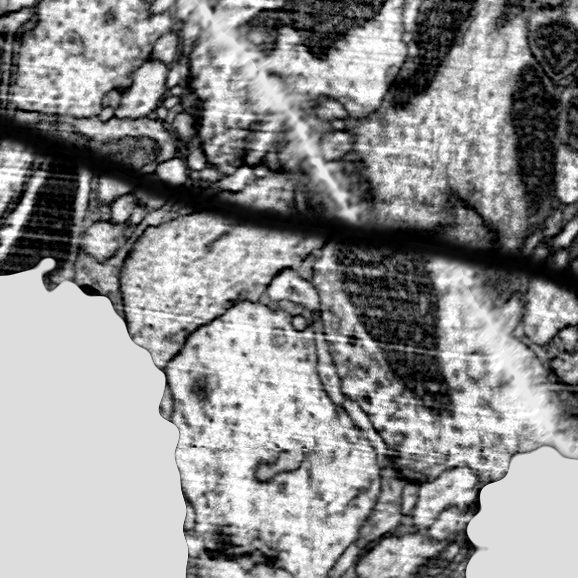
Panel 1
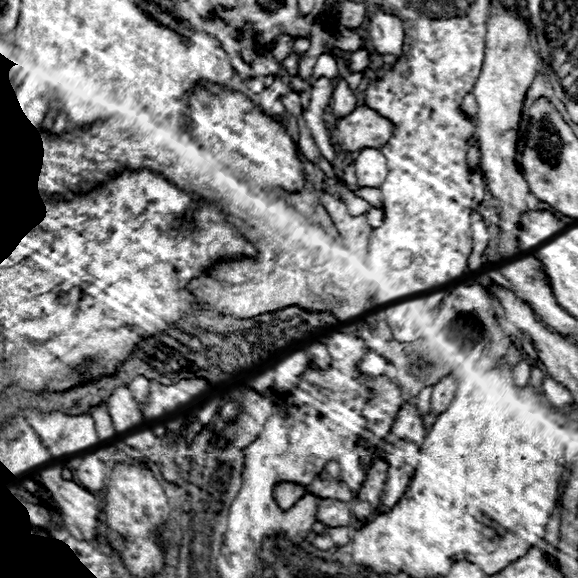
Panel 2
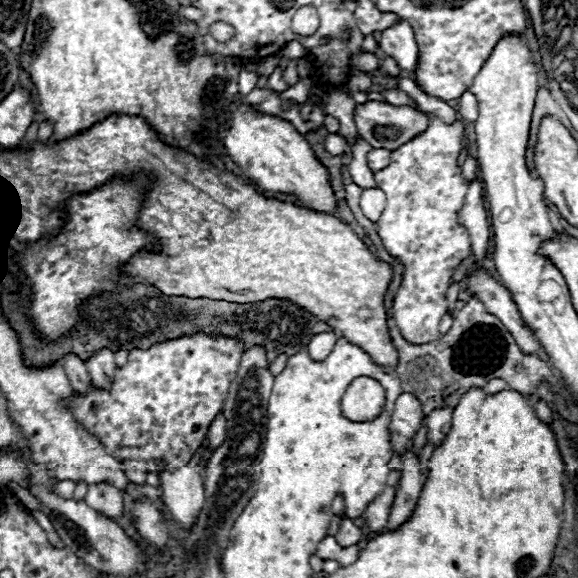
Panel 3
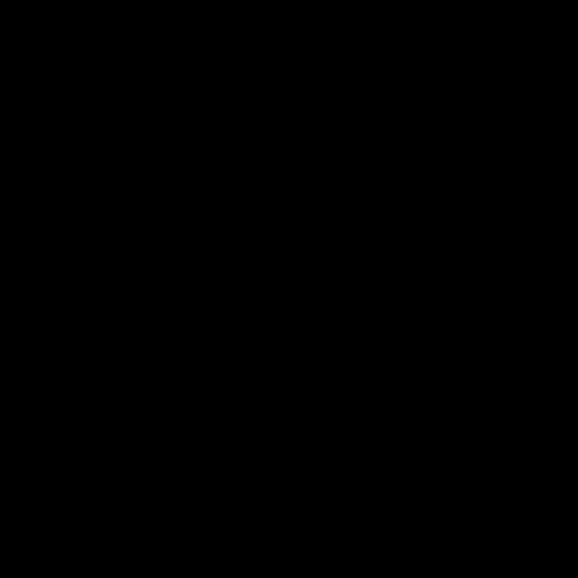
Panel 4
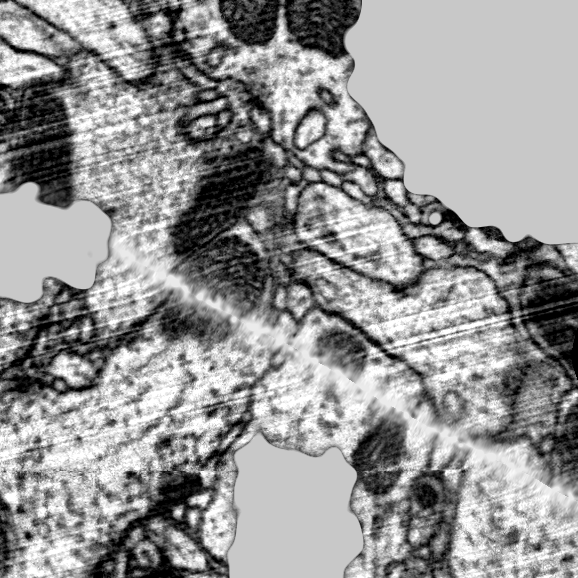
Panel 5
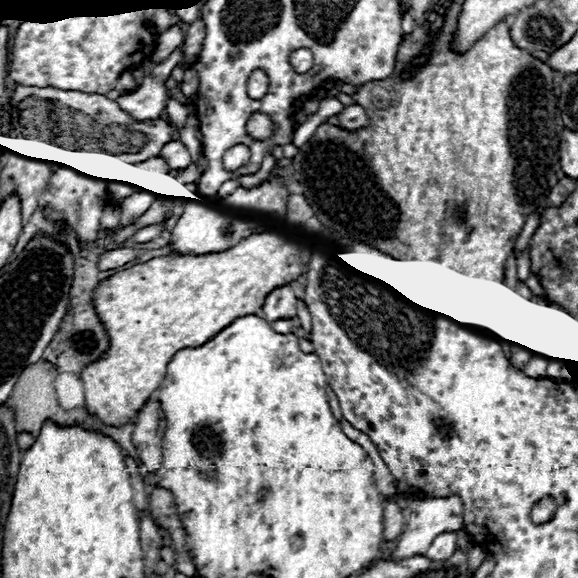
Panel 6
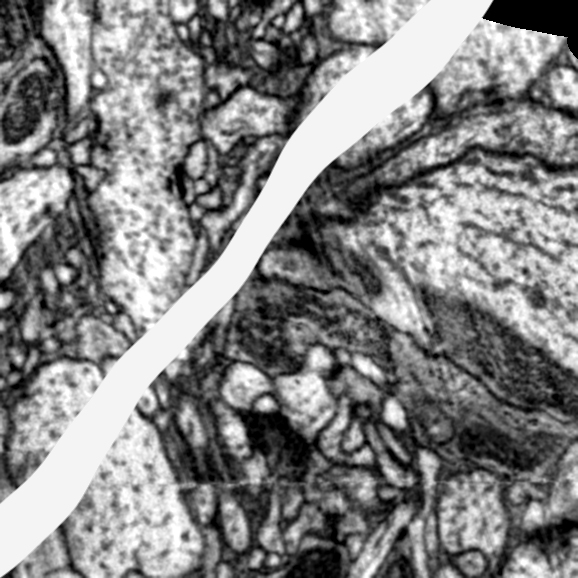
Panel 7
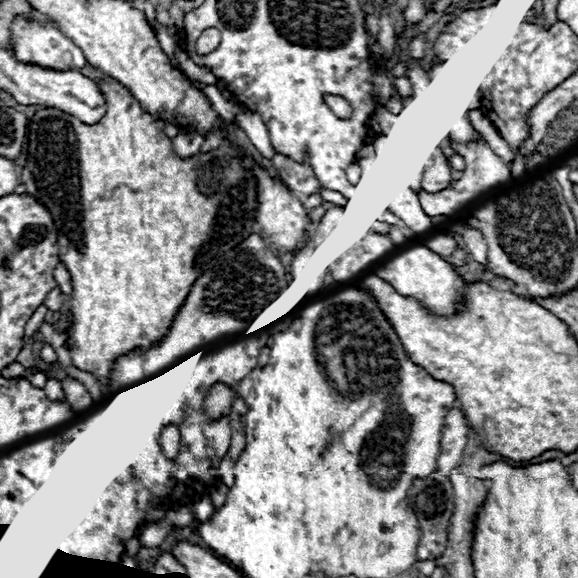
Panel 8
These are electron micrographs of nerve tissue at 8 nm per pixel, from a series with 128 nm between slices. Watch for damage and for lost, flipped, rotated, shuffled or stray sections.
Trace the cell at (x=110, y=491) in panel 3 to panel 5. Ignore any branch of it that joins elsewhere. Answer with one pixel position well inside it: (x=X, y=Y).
(x=148, y=556)

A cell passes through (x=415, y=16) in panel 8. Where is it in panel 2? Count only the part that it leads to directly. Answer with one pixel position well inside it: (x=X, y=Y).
(x=386, y=32)

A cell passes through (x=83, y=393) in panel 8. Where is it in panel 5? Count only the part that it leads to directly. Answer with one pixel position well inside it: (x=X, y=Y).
(x=77, y=372)

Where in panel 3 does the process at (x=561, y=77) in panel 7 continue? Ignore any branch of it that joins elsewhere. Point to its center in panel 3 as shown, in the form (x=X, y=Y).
(x=5, y=125)

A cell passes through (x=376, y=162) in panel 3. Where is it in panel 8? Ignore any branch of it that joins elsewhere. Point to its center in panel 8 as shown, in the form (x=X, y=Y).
(x=436, y=177)

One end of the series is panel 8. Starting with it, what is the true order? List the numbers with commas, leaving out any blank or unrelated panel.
8, 5, 6, 1, 3, 2, 7

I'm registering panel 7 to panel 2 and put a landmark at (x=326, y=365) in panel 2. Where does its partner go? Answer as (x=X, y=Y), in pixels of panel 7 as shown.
(x=268, y=390)

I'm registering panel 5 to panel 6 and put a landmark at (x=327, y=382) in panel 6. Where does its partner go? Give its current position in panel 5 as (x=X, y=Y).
(x=258, y=386)

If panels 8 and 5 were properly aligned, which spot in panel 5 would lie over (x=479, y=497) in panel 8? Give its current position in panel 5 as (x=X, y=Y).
(x=471, y=491)

